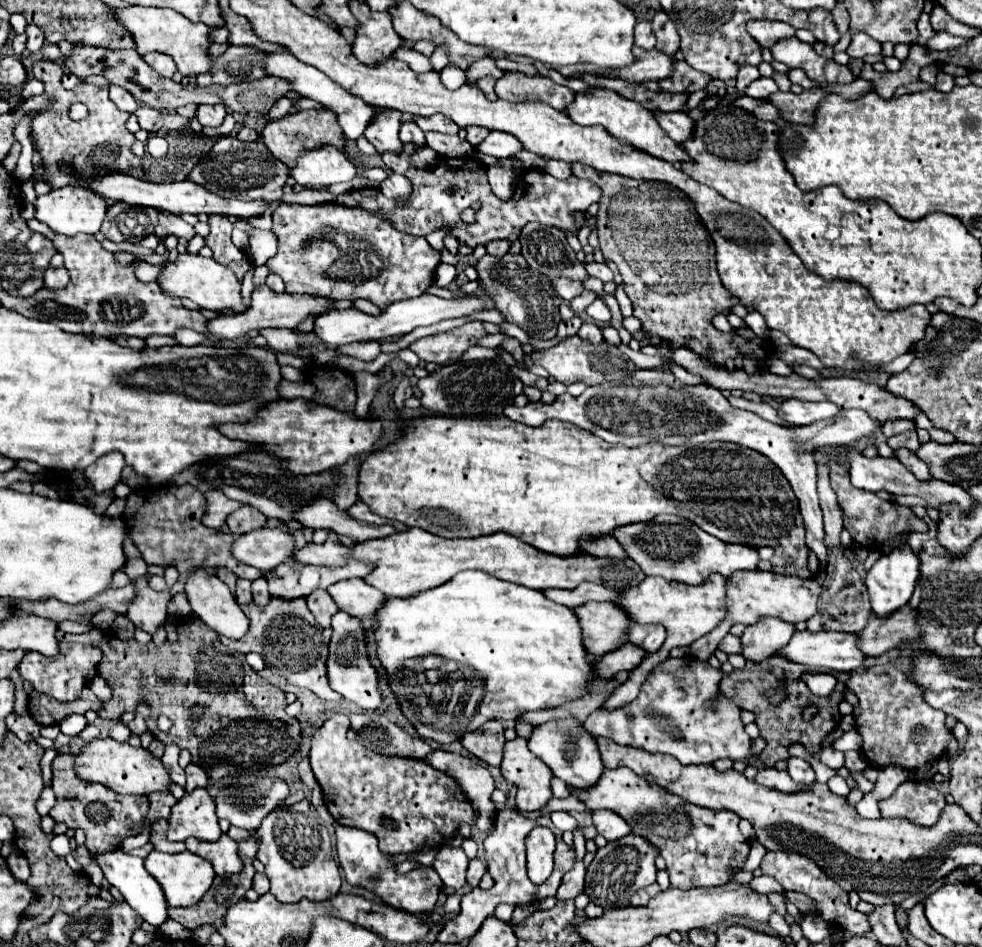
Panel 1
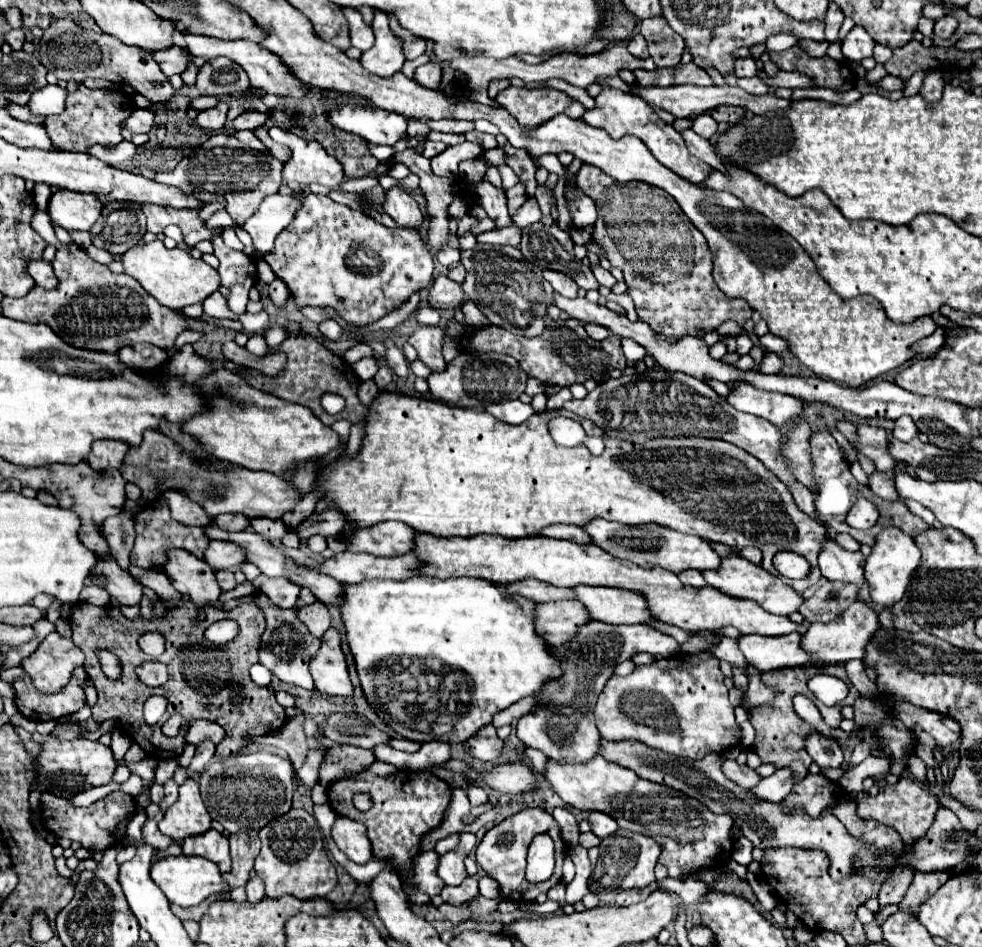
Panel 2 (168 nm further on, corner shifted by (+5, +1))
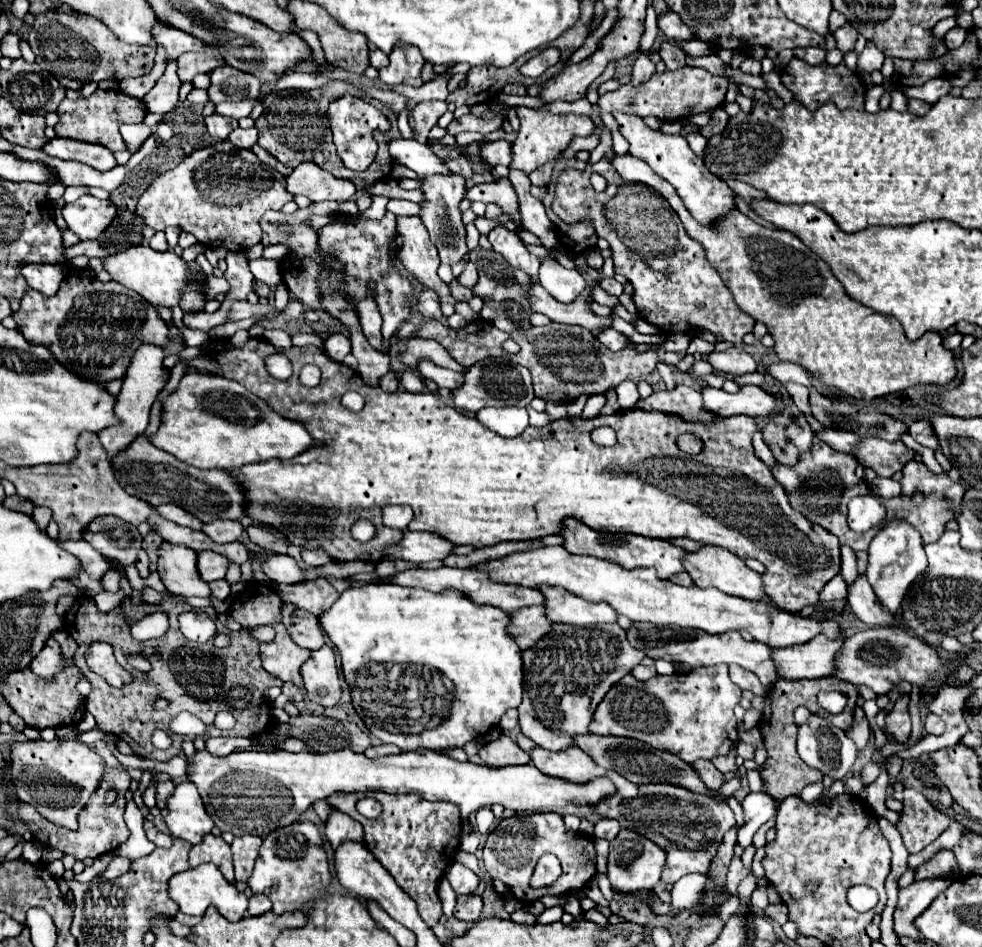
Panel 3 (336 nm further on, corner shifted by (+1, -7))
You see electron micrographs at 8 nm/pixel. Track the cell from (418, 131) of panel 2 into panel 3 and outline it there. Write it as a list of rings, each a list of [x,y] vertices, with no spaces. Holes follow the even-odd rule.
[[[424,101],[412,107],[410,111],[410,119],[412,119],[412,127],[414,127],[414,137],[420,143],[428,141],[428,133],[430,129],[436,125],[438,117],[442,117],[448,111],[448,103],[446,101]]]

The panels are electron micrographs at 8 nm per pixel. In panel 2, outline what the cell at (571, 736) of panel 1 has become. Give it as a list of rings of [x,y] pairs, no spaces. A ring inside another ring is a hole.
[[[592,621],[584,625],[566,647],[554,649],[562,659],[562,677],[540,689],[540,703],[518,721],[516,735],[526,747],[542,751],[556,763],[584,763],[598,755],[600,733],[594,723],[596,697],[612,677],[616,663],[622,663],[636,653],[652,653],[672,657],[680,653],[676,639],[660,633],[650,625],[610,625]]]

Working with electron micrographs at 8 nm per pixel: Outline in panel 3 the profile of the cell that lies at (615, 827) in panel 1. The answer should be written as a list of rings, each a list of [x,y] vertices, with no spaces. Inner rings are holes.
[[[600,819],[594,825],[594,837],[600,837],[600,839],[612,841],[618,835],[618,831],[620,831],[620,823],[612,821],[612,819]]]

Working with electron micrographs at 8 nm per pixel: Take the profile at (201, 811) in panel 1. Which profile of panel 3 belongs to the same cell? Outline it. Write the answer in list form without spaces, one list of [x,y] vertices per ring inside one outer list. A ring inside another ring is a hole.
[[[182,781],[176,785],[172,795],[166,799],[166,809],[168,815],[164,819],[170,833],[192,845],[200,843],[202,837],[214,827],[196,785],[190,781]]]

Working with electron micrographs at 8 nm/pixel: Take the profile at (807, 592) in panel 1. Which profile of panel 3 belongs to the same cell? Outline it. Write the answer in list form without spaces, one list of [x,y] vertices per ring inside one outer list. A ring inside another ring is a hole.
[[[702,545],[698,551],[688,553],[688,557],[684,557],[684,569],[688,571],[688,575],[692,577],[696,587],[716,587],[722,593],[736,595],[736,597],[750,599],[750,601],[766,599],[762,575],[748,569],[740,557],[736,557],[734,553],[730,553],[718,545]]]

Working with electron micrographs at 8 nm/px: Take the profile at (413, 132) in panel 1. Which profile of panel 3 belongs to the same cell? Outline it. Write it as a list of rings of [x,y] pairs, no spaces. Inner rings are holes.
[[[460,155],[460,157],[454,159],[454,161],[446,161],[446,163],[448,163],[448,167],[450,167],[454,173],[462,173],[462,177],[464,177],[466,181],[472,179],[472,167],[470,167],[470,163],[468,163],[468,159],[466,159],[464,155]]]

